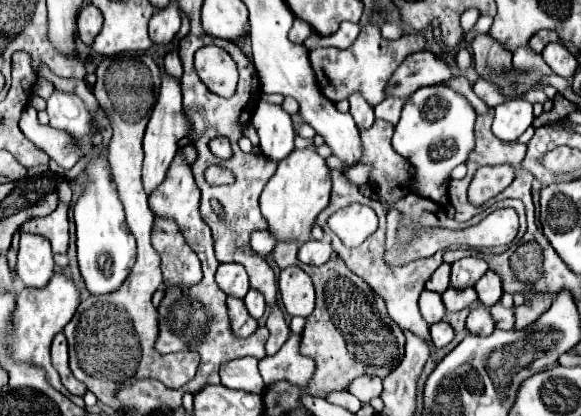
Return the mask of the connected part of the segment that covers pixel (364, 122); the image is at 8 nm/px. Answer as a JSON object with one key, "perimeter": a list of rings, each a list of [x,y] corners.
{"perimeter":[[[360,93],[350,95],[348,101],[350,101],[350,115],[354,117],[358,129],[372,127],[372,123],[374,123],[374,109],[372,109],[372,105]]]}

